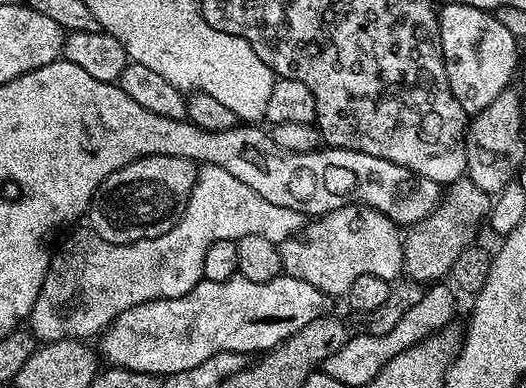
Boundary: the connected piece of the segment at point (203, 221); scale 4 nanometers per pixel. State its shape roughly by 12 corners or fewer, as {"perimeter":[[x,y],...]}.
{"perimeter":[[201,164],[166,235],[83,227],[51,254],[26,318],[44,343],[95,338],[181,297],[214,243],[283,243],[305,214]]}

